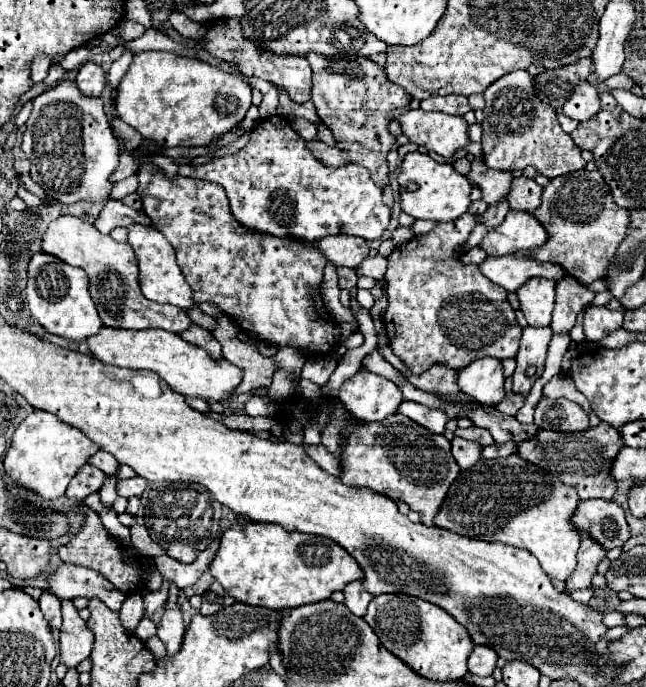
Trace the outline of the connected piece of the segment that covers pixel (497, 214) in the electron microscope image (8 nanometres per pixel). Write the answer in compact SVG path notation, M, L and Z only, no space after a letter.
M501 199L499 203L489 205L483 215L477 215L477 223L483 223L487 229L495 229L497 225L503 223L507 211L509 211L509 203L507 199Z

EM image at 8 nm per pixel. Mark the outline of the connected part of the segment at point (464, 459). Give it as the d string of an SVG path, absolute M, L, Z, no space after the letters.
M455 437L455 439L451 441L451 445L453 445L453 457L455 457L455 461L459 463L461 469L471 467L471 465L477 463L477 459L481 457L483 445L479 445L479 443L473 443L473 441Z

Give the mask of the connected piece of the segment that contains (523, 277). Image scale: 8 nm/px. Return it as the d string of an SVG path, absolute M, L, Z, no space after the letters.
M501 255L501 257L487 257L479 265L481 273L493 281L495 285L503 287L505 291L517 291L531 277L545 277L557 281L565 277L563 271L551 263L539 263L531 257L515 257L515 255Z

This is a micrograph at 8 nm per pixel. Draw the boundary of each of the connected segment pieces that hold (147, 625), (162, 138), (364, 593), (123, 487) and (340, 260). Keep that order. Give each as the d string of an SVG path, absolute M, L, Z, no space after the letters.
M141 619L139 621L139 625L137 625L137 629L135 629L135 635L141 639L141 641L147 641L149 637L153 637L155 635L155 631L157 631L157 625L151 621L151 619Z
M171 51L135 53L115 95L117 117L127 125L131 125L135 131L139 131L143 139L153 141L157 147L177 147L187 139L193 139L193 147L211 145L223 133L237 127L243 121L249 107L251 107L251 87L245 81L245 77L225 73L219 67L209 65L201 59L181 57Z
M353 581L351 585L347 585L347 589L343 593L345 593L345 605L347 605L347 609L351 613L355 613L357 617L363 617L369 601L373 599L373 595L359 581Z
M133 477L133 479L119 479L117 481L117 493L125 499L129 497L141 497L147 487L147 481L143 477Z
M339 235L339 237L323 237L309 247L317 247L331 263L343 267L359 267L359 263L369 255L367 241L361 237Z

